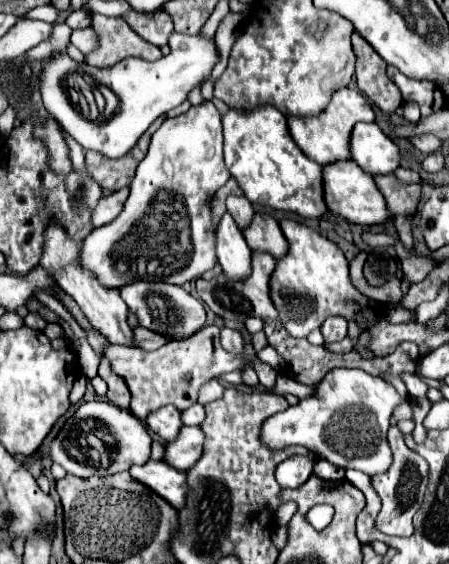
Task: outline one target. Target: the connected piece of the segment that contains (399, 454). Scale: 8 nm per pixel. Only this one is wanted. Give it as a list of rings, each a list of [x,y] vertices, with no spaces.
[[[397,426],[389,428],[387,440],[389,440],[389,446],[391,446],[391,452],[393,452],[393,462],[391,462],[387,472],[371,478],[377,494],[383,500],[383,508],[377,516],[377,528],[385,534],[411,536],[413,534],[411,518],[423,504],[423,496],[425,496],[425,490],[427,490],[427,482],[429,482],[429,464],[423,456],[419,456],[415,450],[405,446],[403,434]]]

